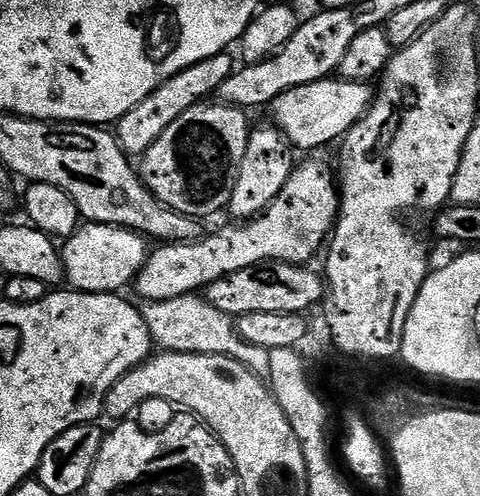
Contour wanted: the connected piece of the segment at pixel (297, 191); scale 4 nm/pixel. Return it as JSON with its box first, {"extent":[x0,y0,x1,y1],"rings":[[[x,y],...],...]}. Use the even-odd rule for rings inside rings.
{"extent":[134,157,340,303],"rings":[[[312,157],[309,163],[304,163],[293,170],[286,185],[277,197],[260,215],[241,222],[236,227],[228,227],[225,231],[205,234],[195,241],[168,241],[158,251],[153,250],[144,268],[138,272],[134,280],[134,288],[141,295],[141,300],[149,303],[170,301],[170,297],[182,297],[203,292],[211,283],[226,277],[230,273],[238,273],[238,269],[257,267],[259,263],[299,263],[311,264],[316,254],[321,254],[322,248],[329,242],[330,236],[340,218],[340,197],[338,179],[332,176],[332,167],[322,160]]]}

